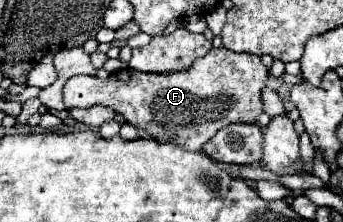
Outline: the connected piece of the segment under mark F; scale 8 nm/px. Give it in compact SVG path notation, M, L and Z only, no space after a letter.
M226 47L220 49L210 49L206 57L194 61L194 65L188 71L178 71L178 73L140 73L130 67L120 69L112 73L108 79L98 79L98 77L72 77L64 85L64 105L67 110L74 107L94 107L94 105L106 105L120 113L130 125L140 127L146 131L150 137L158 141L168 141L176 143L186 151L200 151L206 141L210 141L222 127L230 123L256 123L258 115L262 113L262 99L260 91L266 85L268 79L268 69L260 63L258 55L252 53L236 53Z

